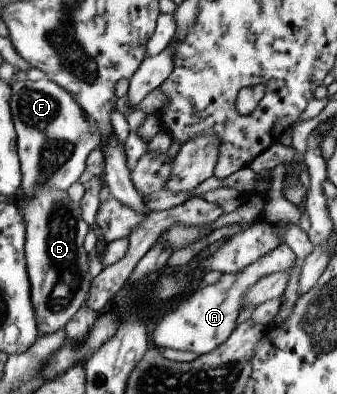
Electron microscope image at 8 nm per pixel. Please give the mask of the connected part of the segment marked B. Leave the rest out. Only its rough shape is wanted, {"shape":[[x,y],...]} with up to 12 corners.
{"shape":[[66,191],[22,199],[38,337],[88,295],[90,227]]}

